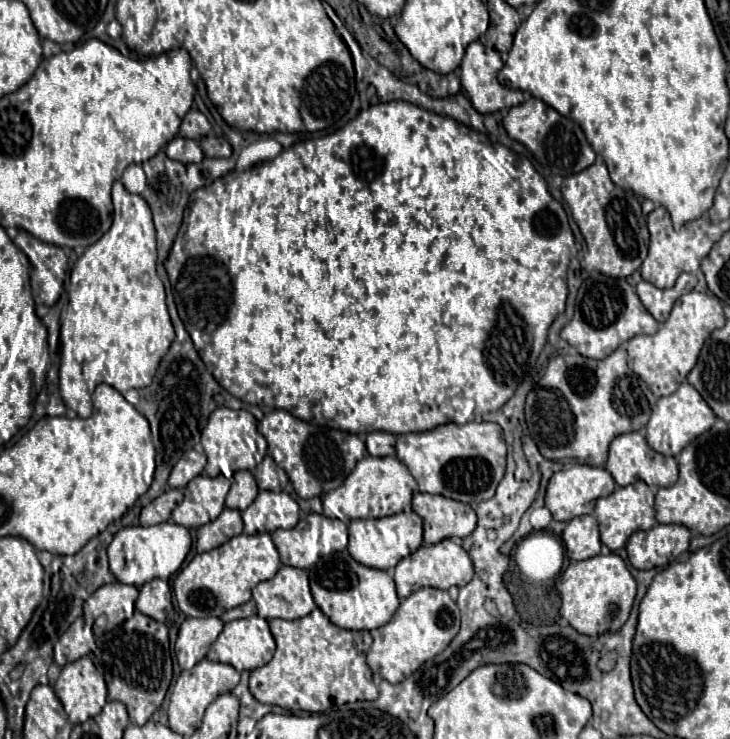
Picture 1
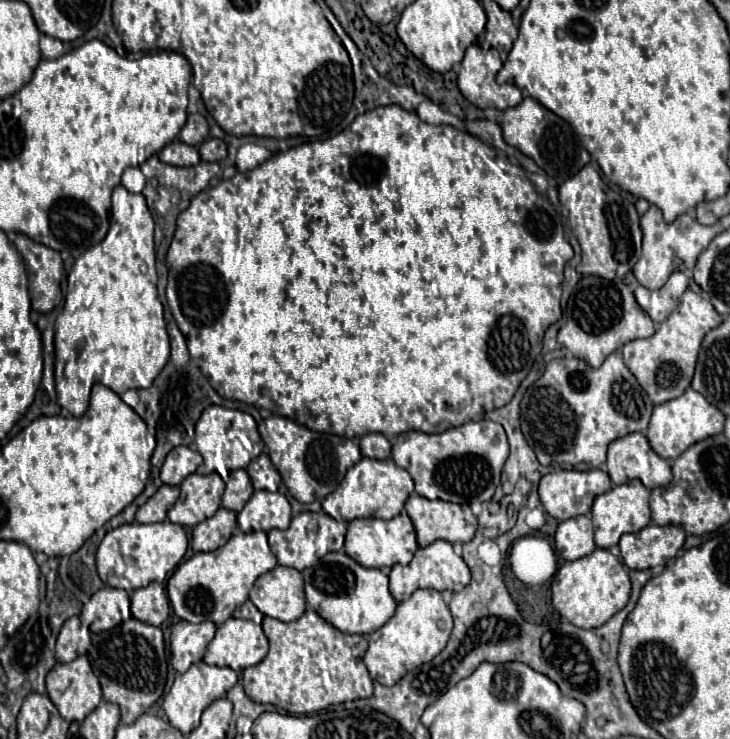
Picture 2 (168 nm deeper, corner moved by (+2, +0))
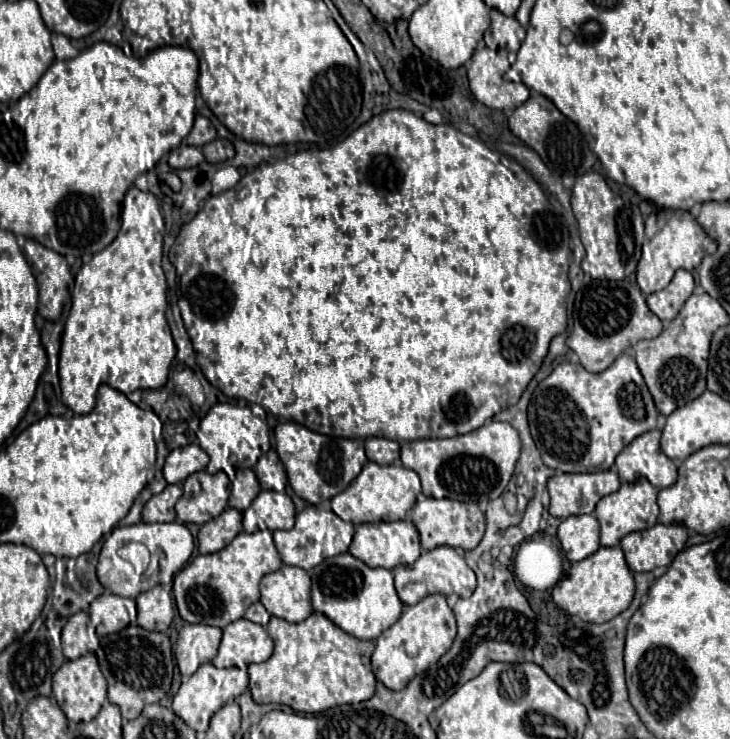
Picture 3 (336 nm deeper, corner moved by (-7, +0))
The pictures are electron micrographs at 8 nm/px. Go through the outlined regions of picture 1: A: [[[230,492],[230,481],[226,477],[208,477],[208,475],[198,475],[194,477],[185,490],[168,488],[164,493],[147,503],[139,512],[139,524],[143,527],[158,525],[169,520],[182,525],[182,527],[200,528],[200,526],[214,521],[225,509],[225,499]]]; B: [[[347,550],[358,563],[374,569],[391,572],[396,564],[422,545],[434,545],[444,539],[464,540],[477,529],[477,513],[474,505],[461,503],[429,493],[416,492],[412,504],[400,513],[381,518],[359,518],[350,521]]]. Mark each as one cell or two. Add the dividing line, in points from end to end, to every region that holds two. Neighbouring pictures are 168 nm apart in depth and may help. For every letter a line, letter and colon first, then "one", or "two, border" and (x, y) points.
A: two, border (183, 490), (182, 500), (171, 511), (171, 519)
B: two, border (411, 506), (423, 521), (423, 544)

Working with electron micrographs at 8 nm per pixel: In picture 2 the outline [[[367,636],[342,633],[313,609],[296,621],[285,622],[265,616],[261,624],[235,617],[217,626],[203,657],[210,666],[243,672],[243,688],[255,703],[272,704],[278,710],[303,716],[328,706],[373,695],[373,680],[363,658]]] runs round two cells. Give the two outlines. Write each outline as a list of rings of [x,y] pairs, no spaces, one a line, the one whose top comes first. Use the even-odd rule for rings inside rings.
[[[307,608],[300,619],[291,622],[265,616],[261,627],[269,642],[268,654],[257,665],[242,671],[244,691],[255,703],[272,704],[284,713],[303,716],[321,712],[328,706],[345,701],[372,697],[373,680],[363,663],[368,649],[367,636],[342,633],[310,608]]]
[[[233,617],[217,626],[203,660],[206,665],[228,667],[238,673],[260,663],[268,650],[269,642],[261,624]]]

